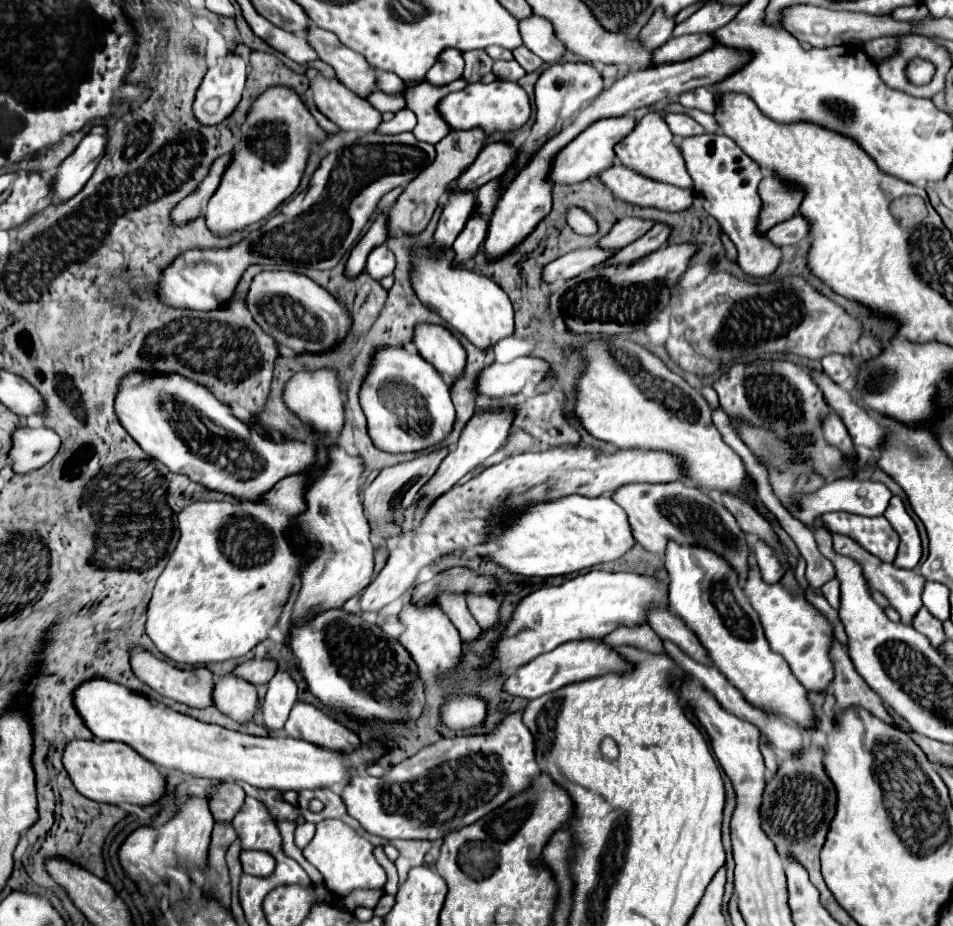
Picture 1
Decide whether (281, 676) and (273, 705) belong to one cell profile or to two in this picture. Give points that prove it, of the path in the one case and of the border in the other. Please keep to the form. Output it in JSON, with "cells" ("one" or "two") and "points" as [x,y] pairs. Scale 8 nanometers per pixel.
{"cells":"one","points":[[275,690]]}

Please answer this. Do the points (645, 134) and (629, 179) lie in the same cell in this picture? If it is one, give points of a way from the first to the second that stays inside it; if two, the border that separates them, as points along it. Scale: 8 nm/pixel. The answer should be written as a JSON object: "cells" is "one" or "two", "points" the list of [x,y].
{"cells":"two","points":[[617,162],[626,165],[630,169],[635,169],[638,173],[651,177],[656,181],[668,182],[672,185],[693,190]]}

